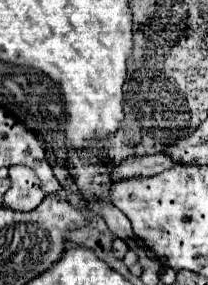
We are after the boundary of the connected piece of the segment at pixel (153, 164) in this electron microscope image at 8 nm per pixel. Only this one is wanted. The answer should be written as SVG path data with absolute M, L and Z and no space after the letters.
M158 153L158 155L148 155L142 159L128 159L122 167L116 167L112 179L130 179L130 177L148 177L148 175L156 175L168 167L174 165L184 165L174 161L170 155L166 153Z

